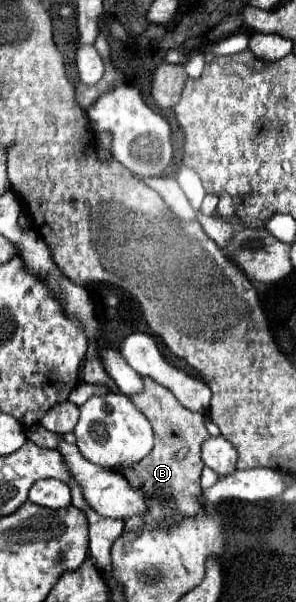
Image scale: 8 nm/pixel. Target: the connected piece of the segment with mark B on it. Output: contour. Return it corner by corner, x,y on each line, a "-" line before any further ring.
142,378
142,382
144,390
130,396
130,400
150,420
156,442
148,458
142,458
136,466
126,466
116,472
122,472
132,486
144,486
144,494
148,494
148,502
152,502
152,510
148,510
144,518
130,518
124,522
126,534
146,524
168,526
168,522
180,522
180,518
194,518
206,508
204,502
200,502
200,472
204,468
200,446
210,438
206,430
206,412
192,412
184,408
166,386
160,386
152,378

